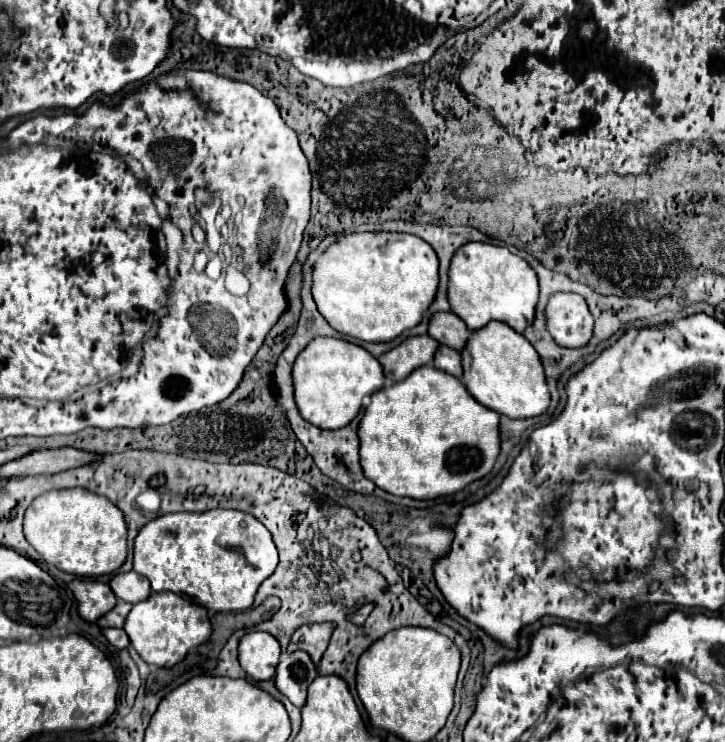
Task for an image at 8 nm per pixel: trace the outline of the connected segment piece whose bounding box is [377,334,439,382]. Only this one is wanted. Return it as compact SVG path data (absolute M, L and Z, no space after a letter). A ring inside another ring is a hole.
M409 336L399 346L381 354L377 360L383 366L383 374L389 382L407 378L415 368L425 366L433 360L437 342L431 336Z

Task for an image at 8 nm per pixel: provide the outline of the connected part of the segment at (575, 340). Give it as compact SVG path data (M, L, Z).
M555 292L545 306L545 326L559 346L579 348L593 334L593 316L579 294Z

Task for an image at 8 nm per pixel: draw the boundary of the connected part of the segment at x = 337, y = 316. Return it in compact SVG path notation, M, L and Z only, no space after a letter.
M337 234L337 240L313 264L311 294L319 314L339 334L365 342L389 342L421 322L437 292L437 268L437 254L413 234Z

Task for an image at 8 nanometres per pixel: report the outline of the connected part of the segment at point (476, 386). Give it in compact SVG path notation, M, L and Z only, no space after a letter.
M489 322L479 330L471 330L465 348L461 350L461 382L477 402L509 416L529 418L539 416L549 406L549 390L545 386L545 374L535 348L527 338L505 322Z

